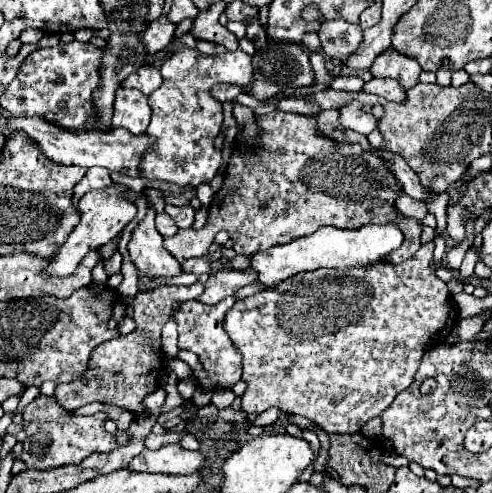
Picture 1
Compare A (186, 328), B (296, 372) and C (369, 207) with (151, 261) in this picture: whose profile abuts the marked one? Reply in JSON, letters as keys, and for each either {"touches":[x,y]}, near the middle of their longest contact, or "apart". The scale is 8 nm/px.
{"A":"apart","B":"apart","C":{"touches":[170,252]}}

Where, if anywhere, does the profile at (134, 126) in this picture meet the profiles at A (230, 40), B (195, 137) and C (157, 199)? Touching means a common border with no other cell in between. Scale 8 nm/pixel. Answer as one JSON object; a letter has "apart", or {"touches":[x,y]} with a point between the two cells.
{"A":"apart","B":{"touches":[150,115]},"C":"apart"}

